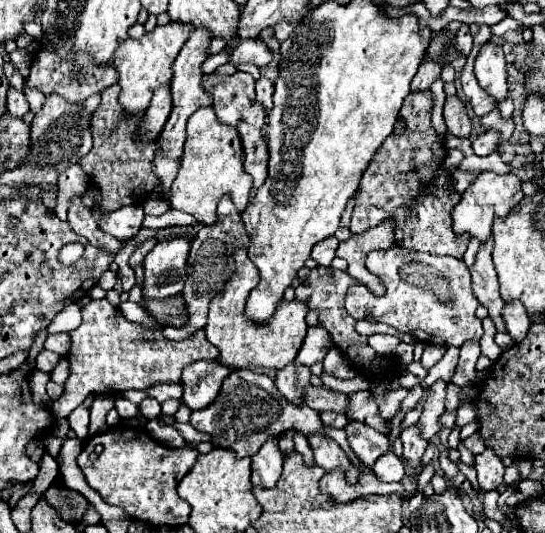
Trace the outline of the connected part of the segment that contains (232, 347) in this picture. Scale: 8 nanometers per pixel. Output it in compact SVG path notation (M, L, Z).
M237 249L235 253L237 269L229 279L229 285L213 299L209 305L209 321L205 325L207 341L219 349L217 361L231 369L247 369L247 367L265 367L265 369L283 369L293 361L297 349L303 345L307 335L307 307L299 301L279 301L273 317L265 325L255 325L243 317L243 307L249 291L257 285L257 267L249 261L245 249Z

